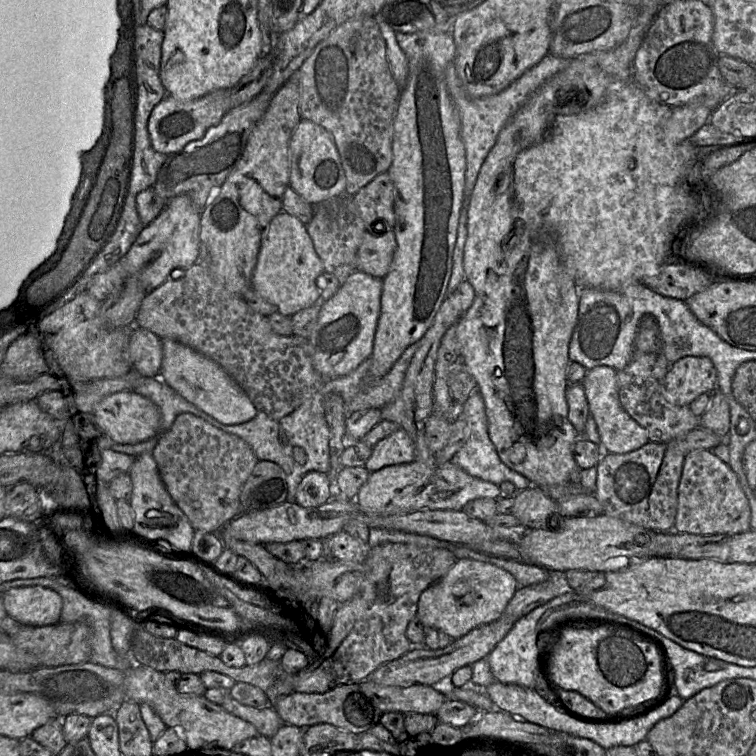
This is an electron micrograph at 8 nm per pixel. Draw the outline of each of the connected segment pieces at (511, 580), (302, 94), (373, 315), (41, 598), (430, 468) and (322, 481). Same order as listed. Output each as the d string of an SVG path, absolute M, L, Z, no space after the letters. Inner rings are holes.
M459 558L440 580L421 593L417 615L424 626L440 629L456 640L481 625L499 619L518 588L514 576L503 568L471 558Z
M358 17L345 21L344 23L337 26L324 40L315 46L311 54L304 60L298 69L298 73L300 117L301 119L307 119L322 126L331 134L341 158L343 169L345 171L345 194L354 196L362 187L371 182L377 175L383 172L387 172L392 163L393 121L401 92L390 70L386 55L386 44L375 19L373 17Z
M354 271L340 284L334 296L319 302L318 319L308 341L313 367L324 381L347 375L372 354L381 310L382 285L382 278Z
M42 586L10 588L1 594L8 616L24 626L49 626L60 622L62 598Z
M414 460L371 472L367 481L360 487L356 501L367 512L392 515L421 509L462 510L471 500L499 497L499 485L468 474L451 461L439 464Z
M310 471L298 485L295 503L303 507L318 507L332 499L326 473Z

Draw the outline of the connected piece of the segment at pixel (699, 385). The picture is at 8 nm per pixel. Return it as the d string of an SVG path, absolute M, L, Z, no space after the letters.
M686 356L670 366L664 381L667 399L679 406L690 404L704 393L713 393L717 390L717 370L708 357Z

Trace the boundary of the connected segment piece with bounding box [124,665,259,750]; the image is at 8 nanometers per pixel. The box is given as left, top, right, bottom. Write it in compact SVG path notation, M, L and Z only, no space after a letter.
M134 665L124 673L126 698L138 704L148 704L158 714L167 727L178 729L181 732L189 748L220 748L232 750L235 744L259 735L257 729L252 724L227 712L221 705L210 702L204 695L183 694L178 692L176 685L169 682L165 678L163 672L159 672L144 665Z

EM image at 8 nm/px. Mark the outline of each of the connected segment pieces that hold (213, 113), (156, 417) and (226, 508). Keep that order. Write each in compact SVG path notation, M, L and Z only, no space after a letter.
M218 89L194 100L179 100L167 94L148 120L151 144L156 151L166 155L179 152L189 142L202 138L206 130L218 123L230 109L230 89Z
M125 390L103 398L95 407L94 415L98 425L116 444L137 444L156 434L161 423L158 407L148 398Z
M182 413L176 417L171 428L160 436L152 454L167 491L195 531L217 533L242 513L241 489L259 460L252 448L237 435L227 433L191 413Z

